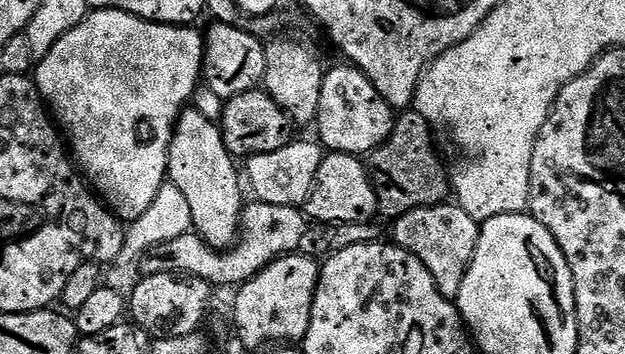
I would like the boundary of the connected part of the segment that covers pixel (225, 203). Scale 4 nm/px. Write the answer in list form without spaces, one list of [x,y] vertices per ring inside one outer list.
[[[185,108],[176,121],[168,148],[167,180],[182,191],[190,207],[191,228],[212,249],[223,251],[235,244],[240,232],[240,215],[246,204],[244,193],[240,190],[242,173],[236,170],[237,162],[226,151],[219,124],[192,108]]]

